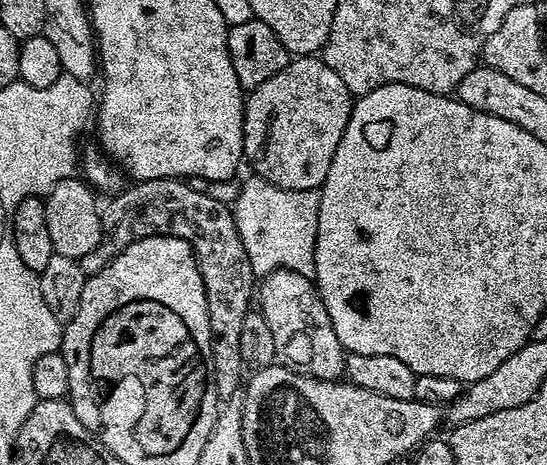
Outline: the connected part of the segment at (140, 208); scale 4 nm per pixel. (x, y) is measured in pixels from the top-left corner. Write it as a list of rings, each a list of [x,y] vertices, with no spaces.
[[[163,177],[129,184],[129,189],[121,188],[100,212],[98,247],[79,262],[85,275],[91,275],[102,271],[102,267],[109,265],[130,242],[140,237],[181,237],[187,241],[196,256],[206,291],[212,332],[212,385],[217,398],[232,399],[242,383],[240,372],[246,369],[238,351],[238,331],[242,329],[242,319],[250,311],[248,304],[254,301],[254,274],[231,208],[192,185],[195,184],[184,179]]]

